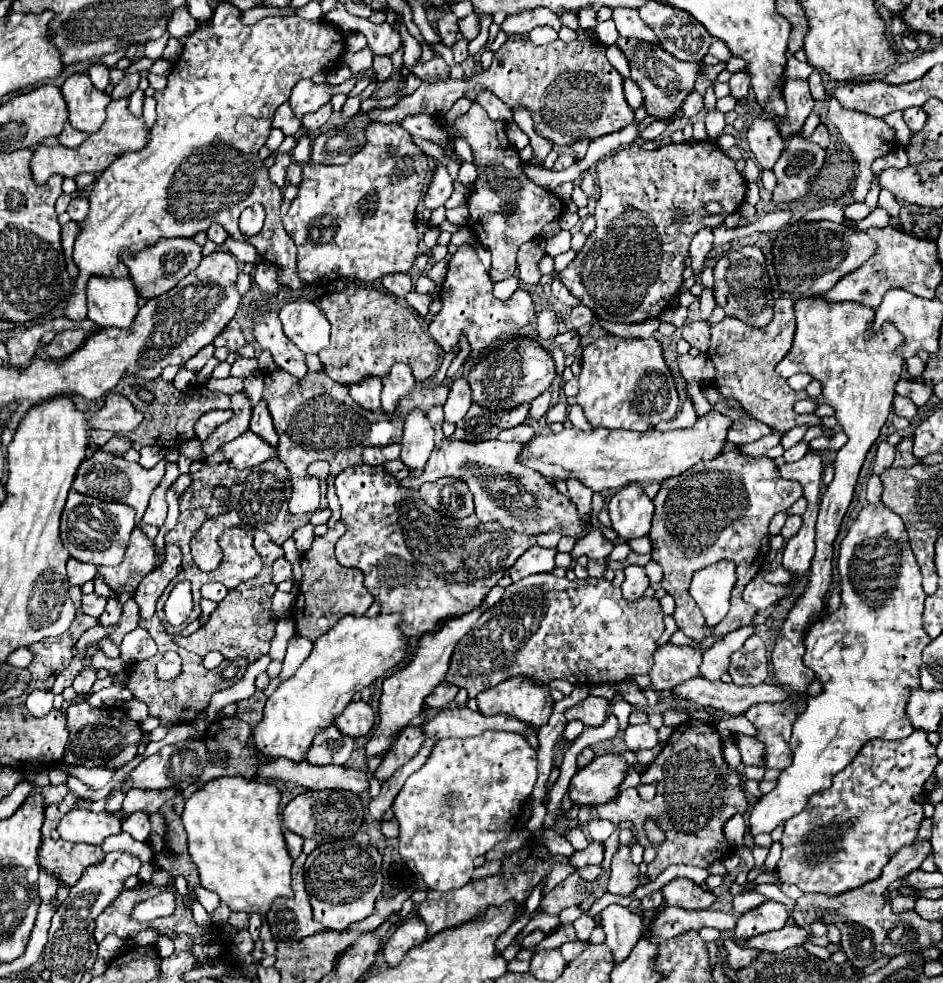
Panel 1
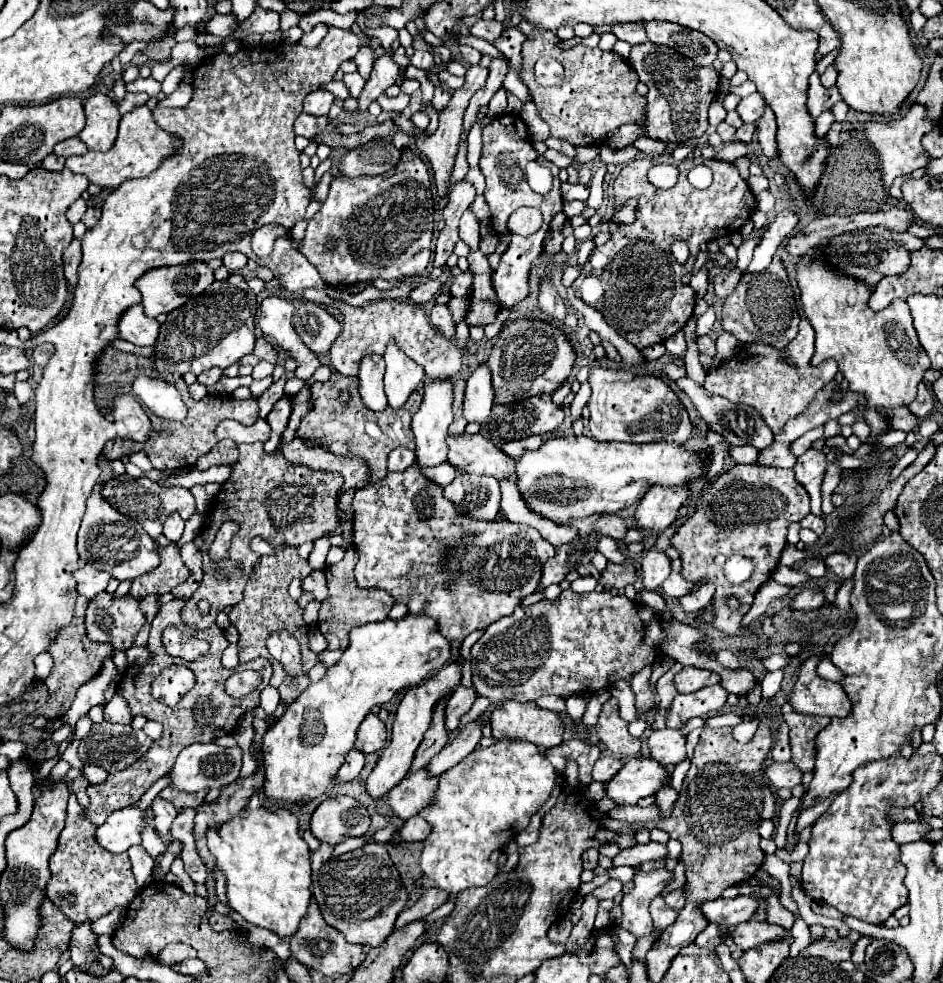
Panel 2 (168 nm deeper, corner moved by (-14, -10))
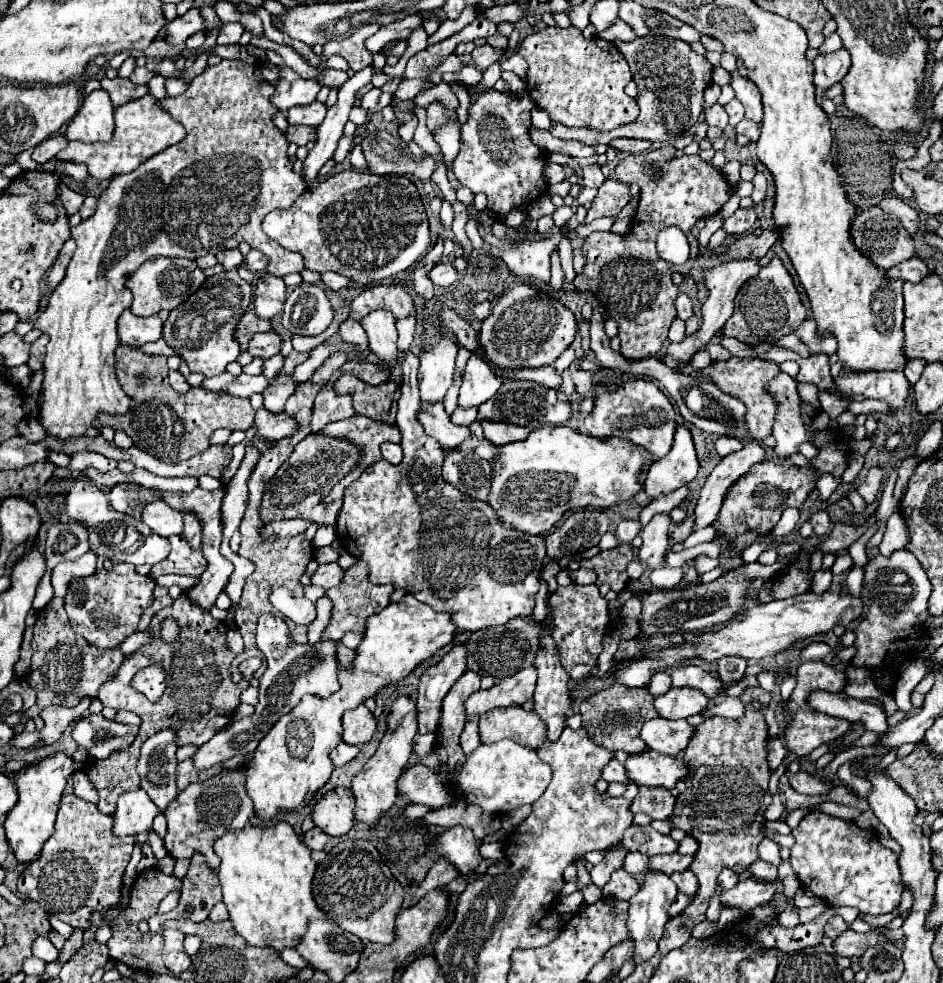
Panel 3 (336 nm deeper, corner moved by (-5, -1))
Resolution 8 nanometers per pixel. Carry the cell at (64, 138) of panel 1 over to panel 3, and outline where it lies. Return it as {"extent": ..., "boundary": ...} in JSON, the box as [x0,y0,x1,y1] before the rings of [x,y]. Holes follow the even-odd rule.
{"extent":[32,135,68,163],"boundary":[[[58,135],[58,137],[52,137],[52,139],[48,139],[48,141],[44,141],[42,145],[38,145],[36,149],[34,149],[34,153],[32,153],[32,161],[36,161],[36,163],[46,163],[46,161],[50,161],[52,157],[56,157],[56,153],[60,151],[60,149],[64,149],[68,145],[68,139],[64,137],[64,135]]]}

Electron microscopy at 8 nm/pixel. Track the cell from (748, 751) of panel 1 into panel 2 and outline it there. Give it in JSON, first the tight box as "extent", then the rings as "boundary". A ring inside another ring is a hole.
{"extent":[765,760,801,788],"boundary":[[[771,760],[765,768],[765,776],[775,788],[793,788],[801,784],[801,772],[791,762],[775,762]]]}

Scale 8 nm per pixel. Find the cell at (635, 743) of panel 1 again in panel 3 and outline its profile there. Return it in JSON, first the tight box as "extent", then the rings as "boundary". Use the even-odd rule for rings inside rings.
{"extent":[640,717,696,755],"boundary":[[[656,717],[644,723],[640,737],[650,749],[662,755],[678,755],[686,749],[694,731],[696,727],[690,725],[686,719],[670,721],[670,719]]]}

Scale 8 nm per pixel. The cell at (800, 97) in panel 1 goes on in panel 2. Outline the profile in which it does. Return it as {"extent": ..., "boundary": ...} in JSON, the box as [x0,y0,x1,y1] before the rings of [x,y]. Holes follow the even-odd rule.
{"extent":[807,74,841,120],"boundary":[[[811,74],[809,78],[809,92],[807,92],[807,110],[811,114],[811,120],[817,120],[823,110],[829,110],[835,102],[839,102],[841,96],[837,88],[823,88],[817,74]]]}

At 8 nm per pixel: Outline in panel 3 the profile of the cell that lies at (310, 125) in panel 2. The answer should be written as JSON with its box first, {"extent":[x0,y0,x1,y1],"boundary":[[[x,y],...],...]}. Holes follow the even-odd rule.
{"extent":[288,101,326,127],"boundary":[[[314,101],[306,107],[292,107],[288,111],[288,123],[292,123],[292,125],[316,127],[324,121],[324,117],[326,117],[326,105],[320,101]]]}

